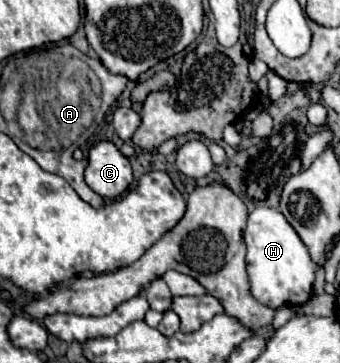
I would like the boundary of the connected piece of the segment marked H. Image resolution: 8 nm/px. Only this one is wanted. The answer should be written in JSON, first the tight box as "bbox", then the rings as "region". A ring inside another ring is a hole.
{"bbox":[245,208,315,308],"region":[[[255,208],[247,218],[245,228],[247,244],[247,276],[251,296],[269,308],[305,304],[313,294],[315,264],[311,262],[307,248],[297,232],[289,226],[279,210]]]}

